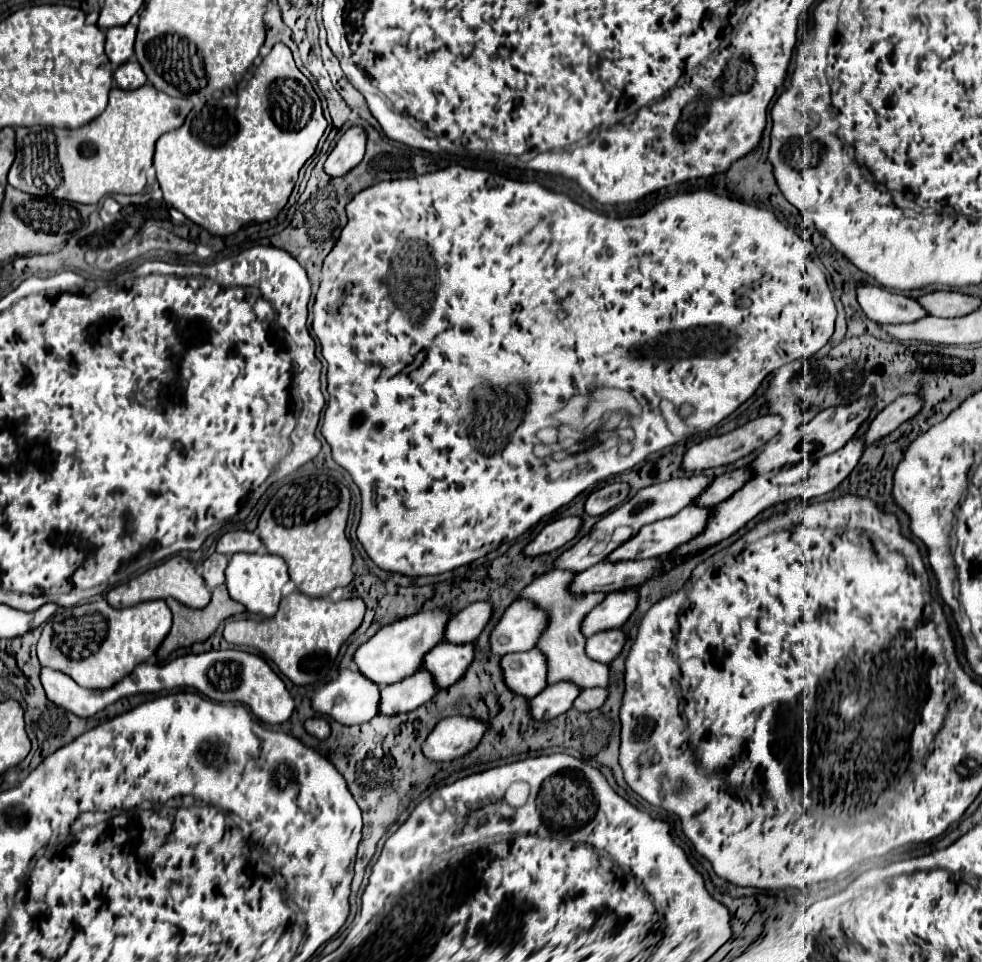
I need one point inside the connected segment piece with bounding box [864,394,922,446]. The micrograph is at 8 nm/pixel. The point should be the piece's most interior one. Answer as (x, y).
(905, 407)

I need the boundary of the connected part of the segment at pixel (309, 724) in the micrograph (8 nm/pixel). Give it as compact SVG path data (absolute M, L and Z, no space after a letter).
M310 718L310 720L306 720L304 728L306 728L306 732L310 736L314 736L318 740L326 740L328 734L330 734L330 726L328 726L328 722L324 718Z

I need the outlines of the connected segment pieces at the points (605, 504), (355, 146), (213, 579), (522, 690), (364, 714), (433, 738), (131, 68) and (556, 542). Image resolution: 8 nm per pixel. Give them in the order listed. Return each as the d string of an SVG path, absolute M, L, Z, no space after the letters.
M618 482L618 484L608 484L604 488L594 490L586 504L584 504L584 512L588 516L602 516L610 510L614 510L618 504L624 502L624 498L628 496L628 484Z
M360 126L348 128L344 136L338 140L336 148L330 152L324 172L330 178L346 176L352 168L356 168L364 158L364 146L366 146L366 132Z
M212 554L204 560L204 572L202 572L202 578L206 582L206 586L212 590L220 584L224 584L224 570L226 570L226 564L228 564L228 556L224 554Z
M536 648L520 654L506 654L500 660L500 668L504 684L518 696L530 700L546 688L544 656Z
M346 670L340 672L340 676L320 688L316 688L312 692L312 708L318 714L324 714L328 718L334 718L336 722L344 724L344 726L356 726L356 724L364 724L368 722L372 716L378 714L376 710L376 698L380 688L372 686L372 682L368 682L362 674L356 674L356 670Z
M444 718L436 724L432 734L428 734L424 742L424 756L434 762L454 760L464 756L484 734L484 724L476 722L474 718Z
M128 60L116 68L114 82L122 90L134 90L134 88L140 88L146 84L146 76L136 60Z
M572 516L560 518L556 522L546 524L542 528L542 532L524 548L522 554L540 556L540 554L546 554L546 552L562 548L566 542L570 542L578 534L580 524L582 524L582 520L580 518L572 518Z

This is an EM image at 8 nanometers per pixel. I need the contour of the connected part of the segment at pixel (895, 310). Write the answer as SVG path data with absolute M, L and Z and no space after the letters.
M858 282L856 298L864 314L878 324L900 324L914 322L926 316L924 308L904 294L896 294L876 284Z

